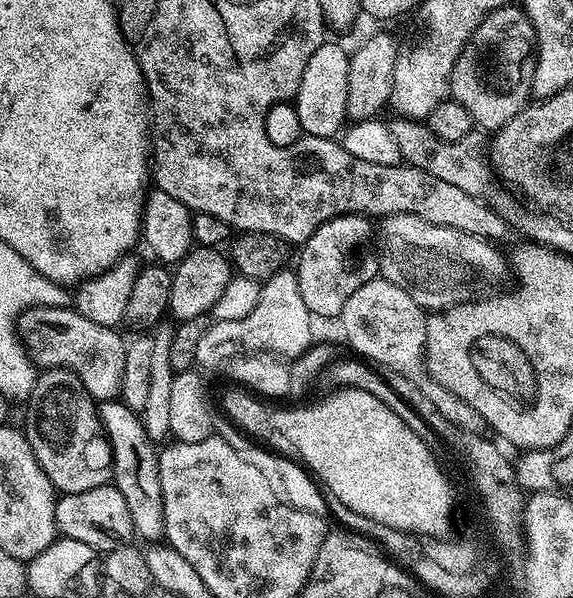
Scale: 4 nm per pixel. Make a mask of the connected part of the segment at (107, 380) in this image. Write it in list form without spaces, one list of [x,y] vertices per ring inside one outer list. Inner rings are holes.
[[[73,307],[30,308],[19,318],[17,333],[30,361],[39,369],[70,369],[98,402],[115,399],[121,393],[126,340],[118,330],[84,318]]]

